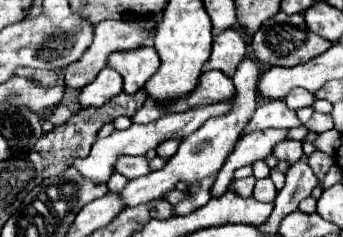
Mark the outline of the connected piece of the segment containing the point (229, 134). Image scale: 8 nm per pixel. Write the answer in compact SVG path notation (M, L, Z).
M252 57L242 59L242 63L238 65L232 79L234 79L234 85L236 85L236 95L234 95L230 111L220 115L220 117L208 119L200 129L196 129L192 135L184 137L182 147L178 147L176 155L172 159L168 159L168 163L160 171L152 171L150 175L146 175L142 179L128 181L128 185L120 193L122 199L126 199L126 207L130 207L130 205L134 207L138 203L158 199L158 197L166 195L168 191L172 191L178 181L188 183L190 197L180 201L178 205L174 205L176 215L190 215L190 213L194 213L196 209L200 209L202 205L206 205L210 201L210 187L216 179L216 173L224 165L226 157L234 151L234 145L236 145L236 141L240 139L240 133L242 133L242 125L246 125L246 119L250 119L250 115L254 115L254 107L258 103L256 85L258 85L258 79L260 79L258 61L252 59Z

